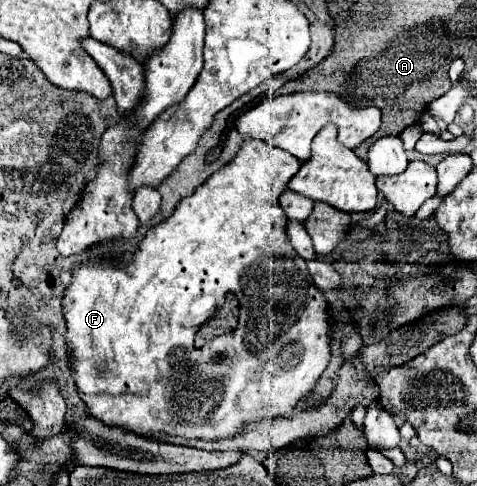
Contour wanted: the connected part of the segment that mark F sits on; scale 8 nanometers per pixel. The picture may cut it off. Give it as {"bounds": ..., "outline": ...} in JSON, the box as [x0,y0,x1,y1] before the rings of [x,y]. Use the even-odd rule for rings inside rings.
{"bounds":[63,140,329,440],"outline":[[[245,140],[243,146],[239,148],[237,156],[225,164],[215,176],[211,176],[205,184],[201,184],[191,196],[183,198],[173,214],[151,226],[145,234],[145,238],[139,242],[137,250],[133,252],[129,264],[123,266],[113,266],[109,262],[101,260],[85,260],[81,264],[73,266],[73,280],[65,290],[63,296],[63,316],[67,322],[67,332],[65,332],[65,342],[67,348],[71,350],[71,368],[73,368],[73,380],[77,384],[79,398],[87,404],[89,412],[93,418],[103,422],[105,426],[115,426],[115,428],[125,428],[127,432],[135,434],[169,434],[169,436],[179,436],[185,440],[225,440],[237,436],[243,426],[251,422],[259,422],[263,418],[277,418],[277,416],[287,416],[295,410],[297,402],[305,398],[313,388],[315,382],[319,380],[321,372],[329,364],[329,314],[327,314],[327,302],[319,288],[315,286],[305,260],[293,252],[287,236],[285,236],[285,224],[287,216],[283,208],[279,206],[279,196],[283,190],[287,190],[287,182],[293,178],[293,174],[301,168],[301,162],[291,156],[289,152],[283,152],[281,148],[271,146],[265,140]],[[227,292],[237,294],[241,302],[241,316],[239,316],[239,326],[235,332],[223,334],[221,338],[215,338],[213,342],[207,342],[201,350],[193,346],[193,338],[199,330],[201,324],[205,324],[217,310],[219,304],[225,302]],[[219,358],[219,362],[211,362],[213,368],[209,368],[209,360]]]}

